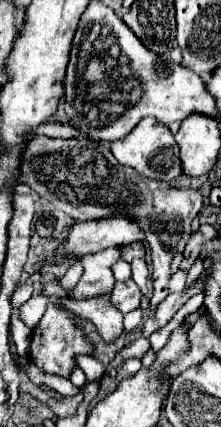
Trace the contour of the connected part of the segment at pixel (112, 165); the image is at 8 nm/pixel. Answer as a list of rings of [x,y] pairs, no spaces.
[[[37,136],[27,140],[17,184],[27,184],[47,202],[63,200],[63,212],[79,222],[103,220],[115,214],[125,214],[129,220],[133,220],[145,232],[141,242],[151,250],[151,260],[155,264],[151,274],[151,310],[155,310],[155,306],[167,296],[171,260],[175,252],[183,252],[191,238],[191,220],[205,204],[199,188],[181,188],[139,176],[133,168],[117,164],[109,146],[87,138],[53,140],[47,136]]]

